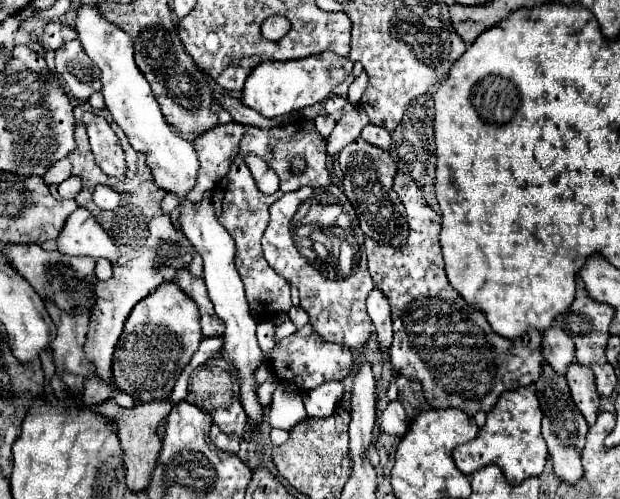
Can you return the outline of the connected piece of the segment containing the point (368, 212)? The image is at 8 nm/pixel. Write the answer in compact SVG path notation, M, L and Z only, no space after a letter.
M359 137L357 141L345 145L345 149L339 155L339 167L343 171L343 191L345 191L347 199L351 201L351 205L355 207L361 231L367 237L381 241L385 245L397 247L397 245L405 243L409 225L407 225L405 209L397 197L397 193L391 189L393 177L397 173L397 167L395 167L395 161L391 159L391 155L375 145L365 143Z

